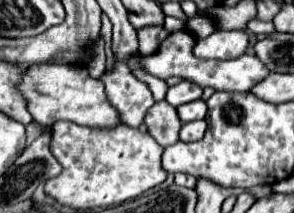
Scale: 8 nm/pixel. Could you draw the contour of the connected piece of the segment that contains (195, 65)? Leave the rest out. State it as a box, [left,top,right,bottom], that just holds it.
[142,30,270,92]

